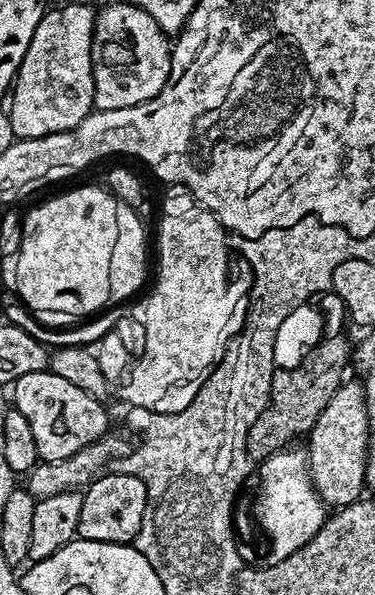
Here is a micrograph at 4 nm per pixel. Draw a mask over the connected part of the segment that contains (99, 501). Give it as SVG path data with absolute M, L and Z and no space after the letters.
M106 471L84 490L83 507L79 510L77 537L95 543L128 545L136 542L147 507L145 484L135 475Z

